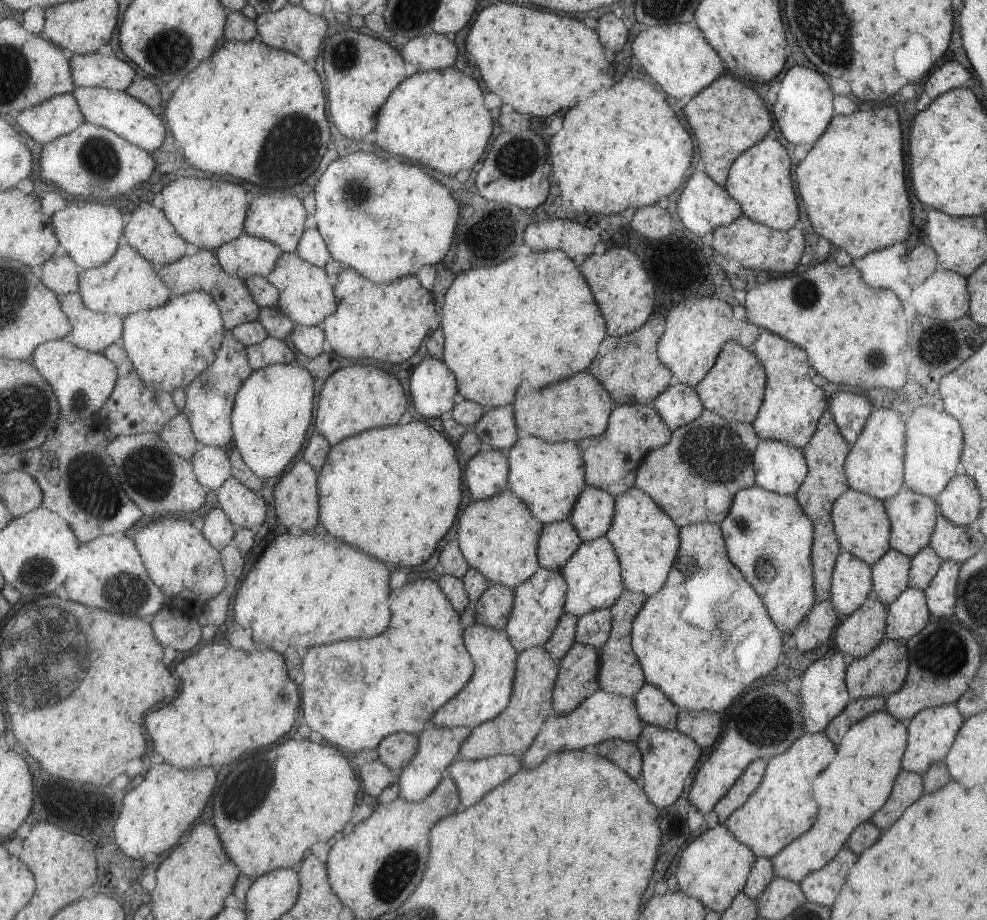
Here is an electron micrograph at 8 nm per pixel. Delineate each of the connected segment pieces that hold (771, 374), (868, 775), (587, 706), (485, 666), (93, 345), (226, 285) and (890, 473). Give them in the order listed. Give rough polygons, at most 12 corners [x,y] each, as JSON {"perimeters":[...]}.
{"perimeters":[[[761,328],[766,374],[751,423],[802,449],[826,410],[800,346]],[[886,710],[813,779],[811,828],[773,858],[799,884],[885,804],[906,747]],[[601,687],[571,714],[550,716],[524,754],[635,743],[642,721],[632,697]],[[506,630],[464,632],[476,671],[431,722],[496,719],[514,693],[518,656]],[[81,292],[60,295],[69,340],[103,353],[124,335],[124,317],[95,313]],[[199,249],[159,266],[173,296],[205,291],[227,330],[260,320],[246,279],[216,251]],[[873,409],[844,460],[849,489],[904,488],[905,417]]]}

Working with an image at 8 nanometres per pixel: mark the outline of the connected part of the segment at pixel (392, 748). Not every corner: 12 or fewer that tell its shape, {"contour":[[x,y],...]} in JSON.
{"contour":[[393,733],[378,746],[379,758],[394,771],[411,764],[420,735]]}

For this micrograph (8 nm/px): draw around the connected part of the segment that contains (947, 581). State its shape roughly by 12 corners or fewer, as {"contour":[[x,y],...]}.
{"contour":[[940,561],[924,590],[935,618],[955,612],[960,564]]}

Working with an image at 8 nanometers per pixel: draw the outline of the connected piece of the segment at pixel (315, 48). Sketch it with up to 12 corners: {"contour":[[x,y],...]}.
{"contour":[[300,4],[258,15],[258,39],[310,64],[329,26]]}

